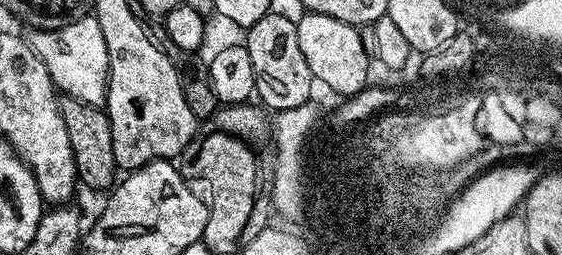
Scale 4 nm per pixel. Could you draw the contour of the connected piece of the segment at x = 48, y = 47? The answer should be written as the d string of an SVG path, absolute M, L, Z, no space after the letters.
M83 16L62 29L33 29L30 34L27 37L30 47L43 59L54 85L64 96L88 105L104 106L105 92L109 90L109 60L96 16Z

